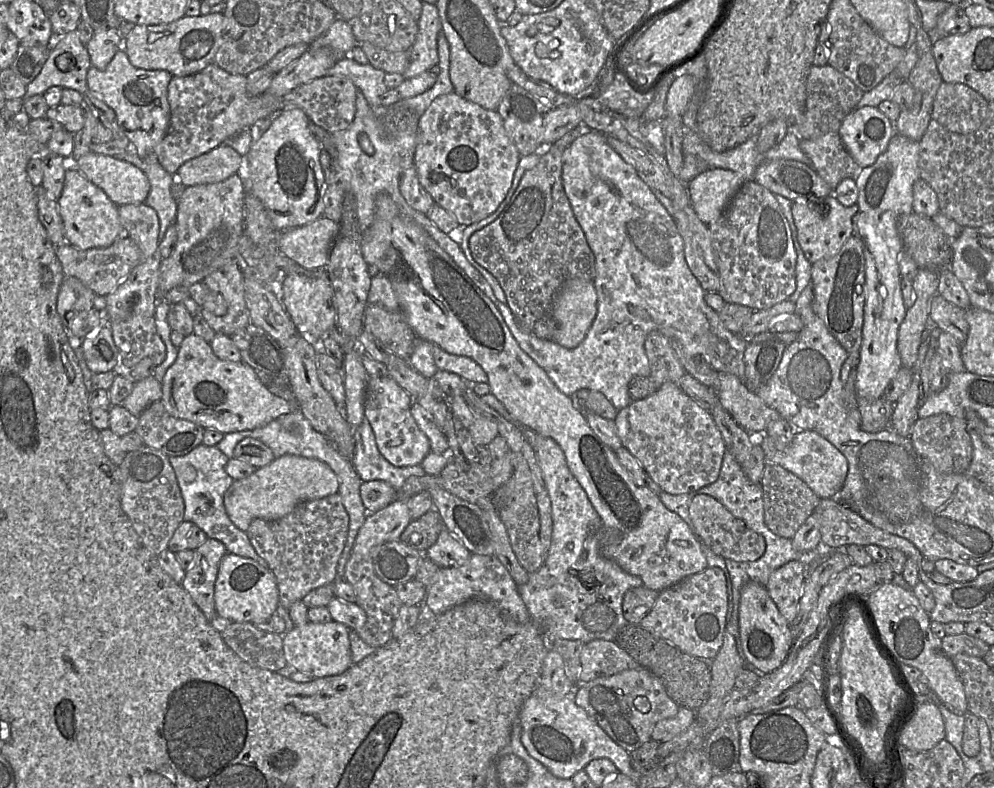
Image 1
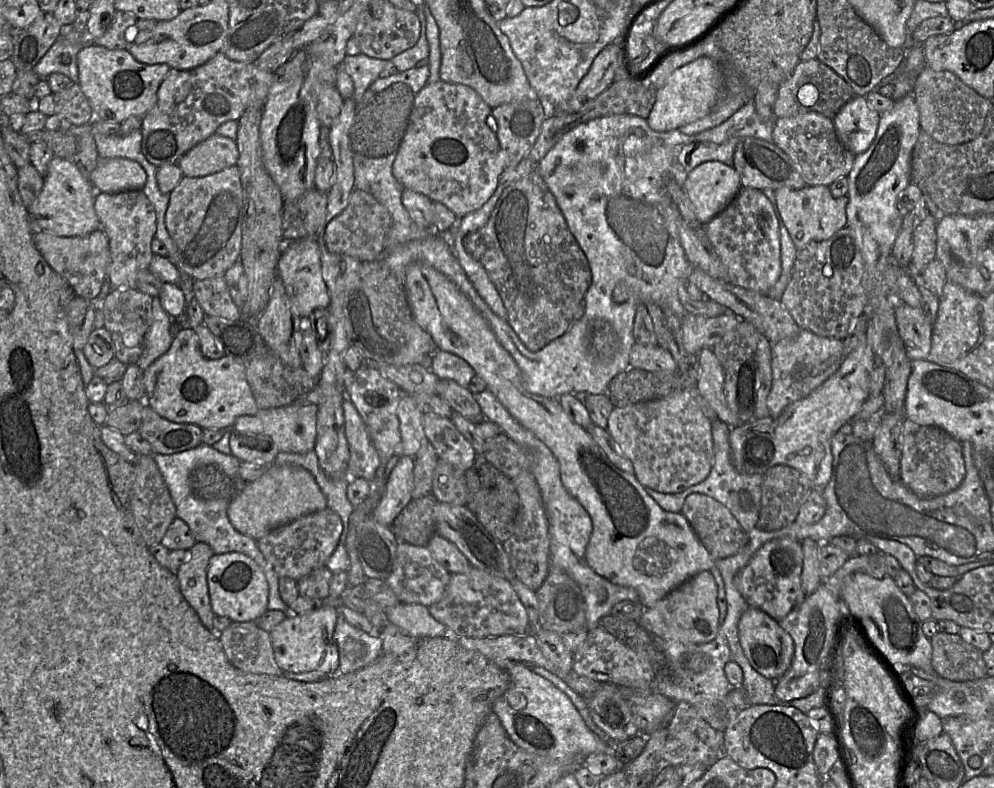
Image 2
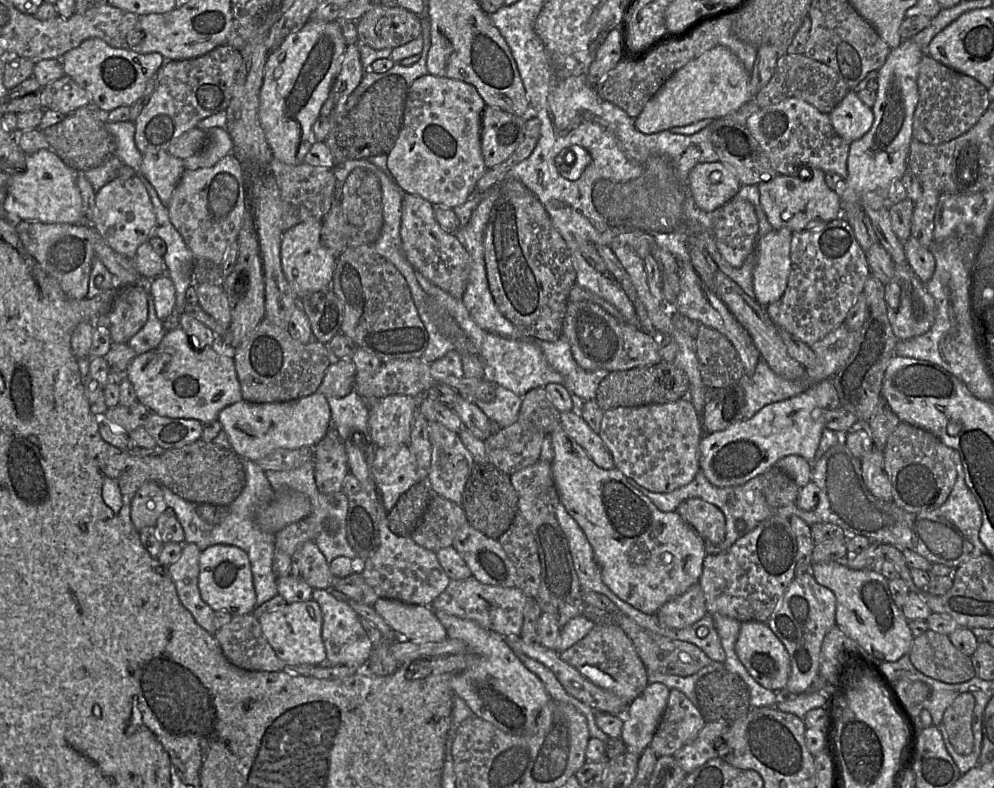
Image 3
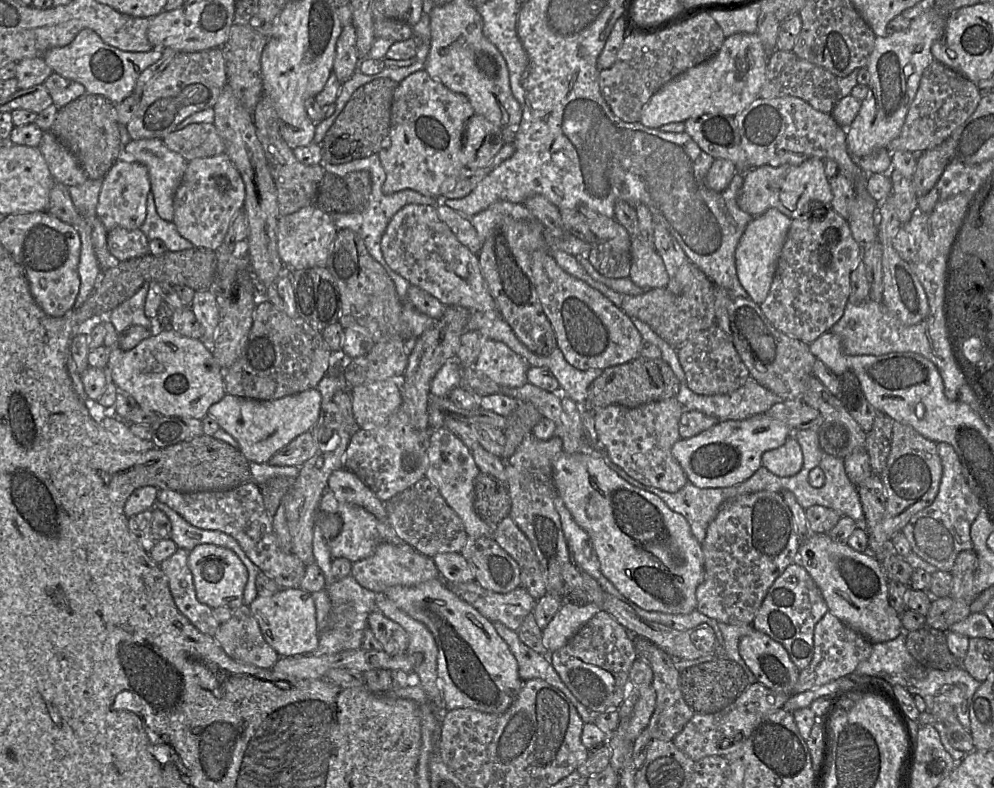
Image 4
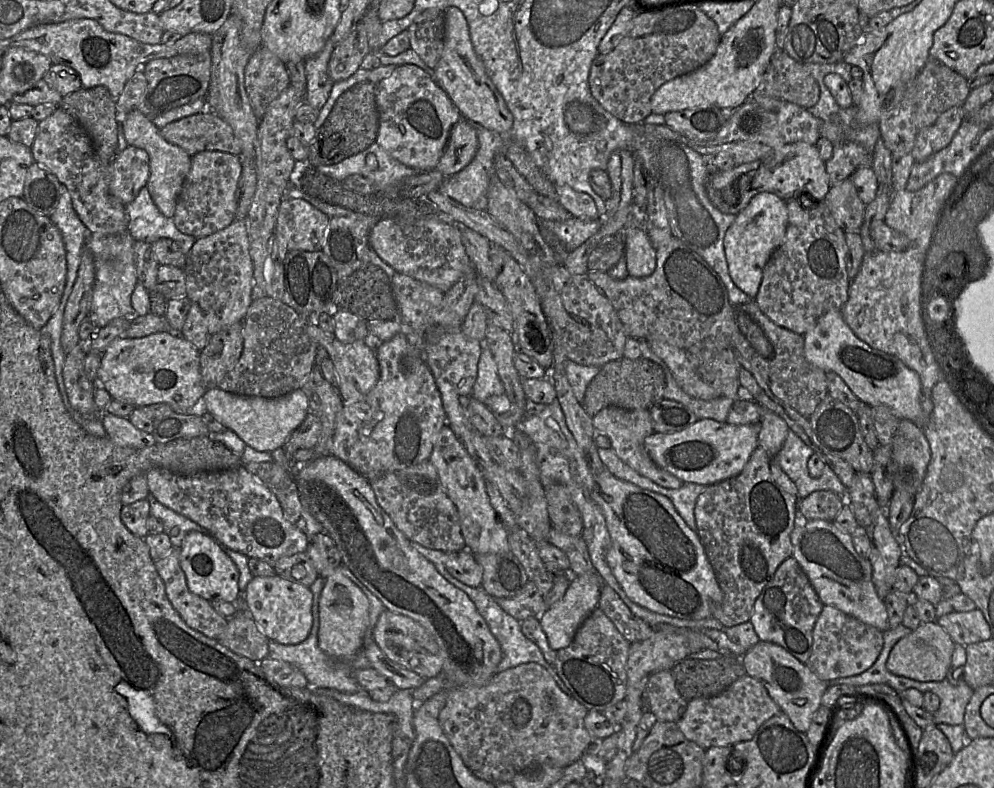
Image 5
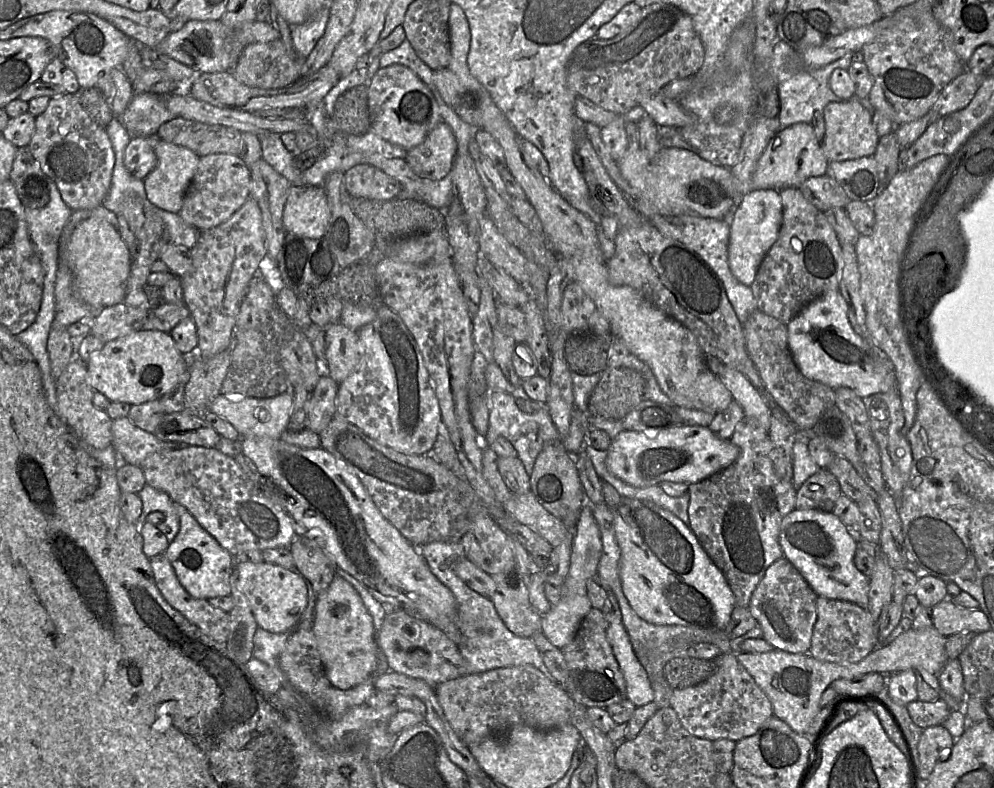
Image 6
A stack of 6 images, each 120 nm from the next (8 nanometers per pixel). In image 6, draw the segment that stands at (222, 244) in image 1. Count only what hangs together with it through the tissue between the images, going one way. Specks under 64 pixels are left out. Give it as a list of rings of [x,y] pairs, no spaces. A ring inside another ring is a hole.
[[[209,154],[201,156],[185,192],[178,213],[187,225],[200,231],[226,222],[249,197],[250,170],[239,155]]]

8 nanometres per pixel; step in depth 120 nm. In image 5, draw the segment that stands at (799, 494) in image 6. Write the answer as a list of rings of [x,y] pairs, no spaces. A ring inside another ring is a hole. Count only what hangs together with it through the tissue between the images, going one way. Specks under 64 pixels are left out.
[[[819,490],[798,501],[798,512],[800,519],[834,521],[844,504],[836,493]]]

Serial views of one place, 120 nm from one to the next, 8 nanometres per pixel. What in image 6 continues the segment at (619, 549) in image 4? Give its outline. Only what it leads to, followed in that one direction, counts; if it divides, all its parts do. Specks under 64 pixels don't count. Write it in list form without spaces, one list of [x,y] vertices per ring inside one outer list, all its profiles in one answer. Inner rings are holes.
[[[622,497],[611,510],[615,538],[621,553],[619,575],[622,591],[636,614],[656,625],[723,630],[736,607],[735,596],[722,571],[710,559],[689,526],[670,511],[645,499]]]

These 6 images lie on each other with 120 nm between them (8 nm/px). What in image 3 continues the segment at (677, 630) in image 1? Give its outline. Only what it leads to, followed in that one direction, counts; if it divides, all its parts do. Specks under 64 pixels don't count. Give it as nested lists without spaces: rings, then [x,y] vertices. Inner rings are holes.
[[[699,583],[682,595],[666,602],[655,613],[659,623],[670,629],[683,629],[697,623],[707,614],[705,597]]]

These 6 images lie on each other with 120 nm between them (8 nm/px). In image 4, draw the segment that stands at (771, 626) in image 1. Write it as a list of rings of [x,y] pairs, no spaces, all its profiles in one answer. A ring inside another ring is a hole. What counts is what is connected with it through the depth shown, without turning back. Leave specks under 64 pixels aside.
[[[753,628],[751,633],[740,639],[739,653],[757,682],[775,691],[792,693],[798,681],[800,670],[792,662],[788,652],[779,642]]]

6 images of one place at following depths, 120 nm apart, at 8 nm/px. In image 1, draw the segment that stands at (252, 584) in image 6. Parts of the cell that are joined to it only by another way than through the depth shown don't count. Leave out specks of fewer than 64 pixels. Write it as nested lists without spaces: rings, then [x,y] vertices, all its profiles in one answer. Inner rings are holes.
[[[308,622],[303,626],[296,626],[283,637],[283,652],[287,664],[299,672],[309,674],[315,678],[338,675],[345,672],[353,663],[351,659],[349,628],[342,623]]]

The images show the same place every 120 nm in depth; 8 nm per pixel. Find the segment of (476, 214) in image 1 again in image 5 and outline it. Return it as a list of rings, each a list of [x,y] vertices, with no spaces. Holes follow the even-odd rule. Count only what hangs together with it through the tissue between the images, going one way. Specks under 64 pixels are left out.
[[[412,64],[397,66],[389,77],[378,83],[376,105],[379,113],[376,142],[396,160],[418,172],[435,170],[452,127],[463,118],[439,84],[423,69]]]

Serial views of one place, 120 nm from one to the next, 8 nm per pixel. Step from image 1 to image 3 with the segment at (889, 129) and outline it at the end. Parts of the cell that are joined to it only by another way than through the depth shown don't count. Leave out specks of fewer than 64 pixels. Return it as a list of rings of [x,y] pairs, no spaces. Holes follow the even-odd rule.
[[[851,92],[829,114],[835,132],[848,143],[862,138],[872,127],[874,114],[857,95]]]

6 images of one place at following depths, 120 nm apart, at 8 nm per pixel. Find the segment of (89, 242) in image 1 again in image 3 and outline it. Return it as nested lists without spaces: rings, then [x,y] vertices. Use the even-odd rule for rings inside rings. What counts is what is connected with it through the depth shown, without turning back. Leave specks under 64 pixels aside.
[[[51,149],[26,154],[26,167],[22,173],[8,175],[4,209],[21,220],[43,223],[83,224],[85,215],[77,186],[78,171],[67,166]]]

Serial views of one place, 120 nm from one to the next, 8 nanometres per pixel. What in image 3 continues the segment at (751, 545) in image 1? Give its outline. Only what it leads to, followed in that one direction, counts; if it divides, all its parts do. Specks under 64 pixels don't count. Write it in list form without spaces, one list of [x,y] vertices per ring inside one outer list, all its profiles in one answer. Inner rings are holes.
[[[700,498],[682,501],[676,512],[705,541],[717,545],[725,539],[726,519],[723,512]]]

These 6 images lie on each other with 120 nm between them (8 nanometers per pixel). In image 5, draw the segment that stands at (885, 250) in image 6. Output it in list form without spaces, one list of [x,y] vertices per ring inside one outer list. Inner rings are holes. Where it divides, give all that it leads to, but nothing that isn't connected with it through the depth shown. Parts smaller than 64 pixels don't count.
[[[943,173],[917,191],[895,190],[885,216],[885,224],[906,235],[910,244],[901,252],[866,252],[859,272],[851,280],[849,297],[841,313],[854,334],[871,347],[893,355],[915,371],[921,381],[920,425],[928,420],[933,403],[932,389],[942,379],[928,345],[920,317],[920,279],[926,252],[942,210],[957,178]]]

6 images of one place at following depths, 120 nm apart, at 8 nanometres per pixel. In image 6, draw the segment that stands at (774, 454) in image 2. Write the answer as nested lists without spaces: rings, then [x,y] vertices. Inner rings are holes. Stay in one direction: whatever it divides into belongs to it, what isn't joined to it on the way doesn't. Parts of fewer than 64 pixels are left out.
[[[680,425],[661,430],[655,436],[624,430],[612,439],[606,466],[611,474],[634,487],[659,485],[664,481],[689,485],[730,466],[739,454],[738,446],[717,437],[708,426]]]

